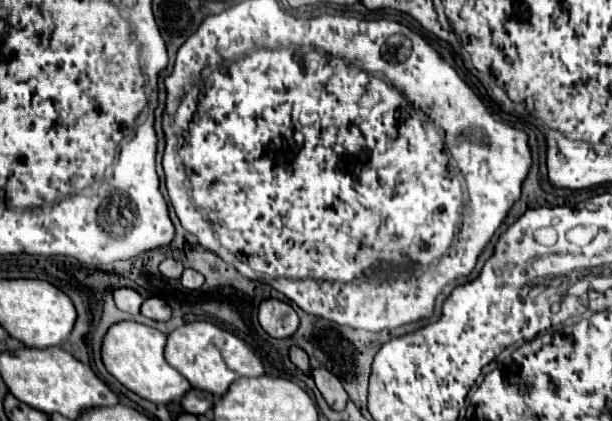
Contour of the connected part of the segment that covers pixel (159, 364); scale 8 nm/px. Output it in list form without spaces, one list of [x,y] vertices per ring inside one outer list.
[[[121,321],[107,331],[101,347],[101,357],[107,371],[127,389],[131,389],[133,393],[137,393],[147,401],[167,405],[171,401],[183,399],[191,391],[191,385],[185,377],[181,377],[181,373],[177,373],[167,363],[165,343],[167,343],[167,335],[161,333],[159,329],[135,321]]]

